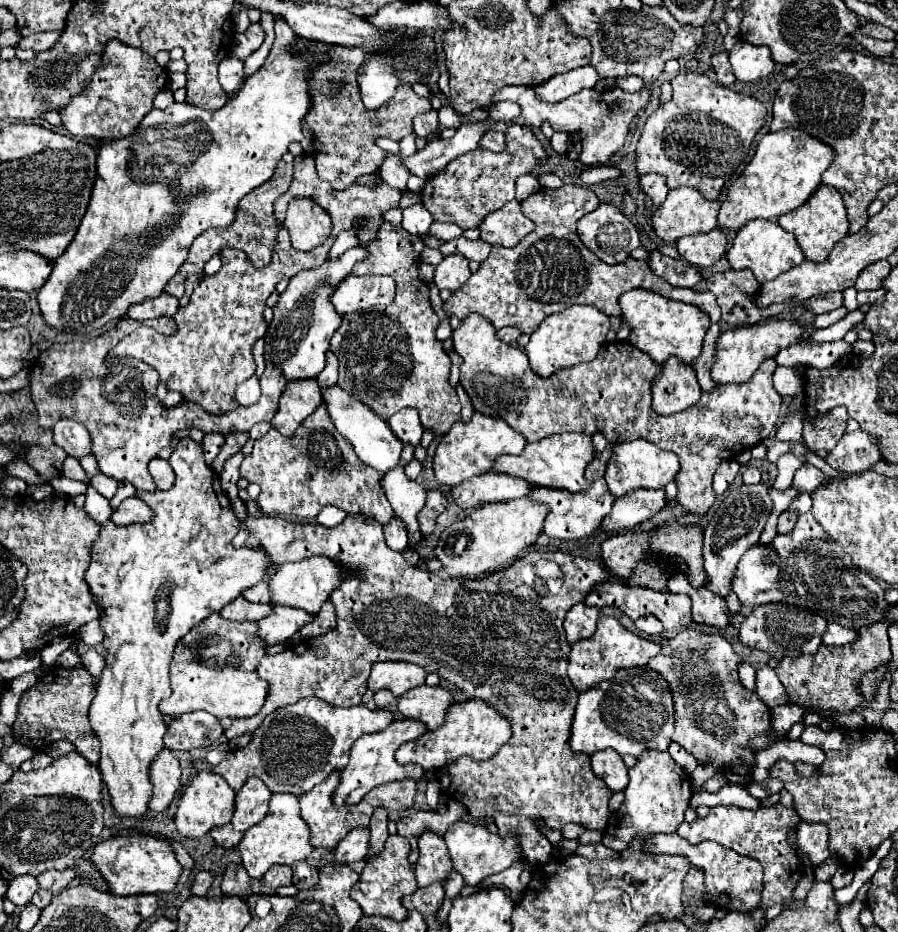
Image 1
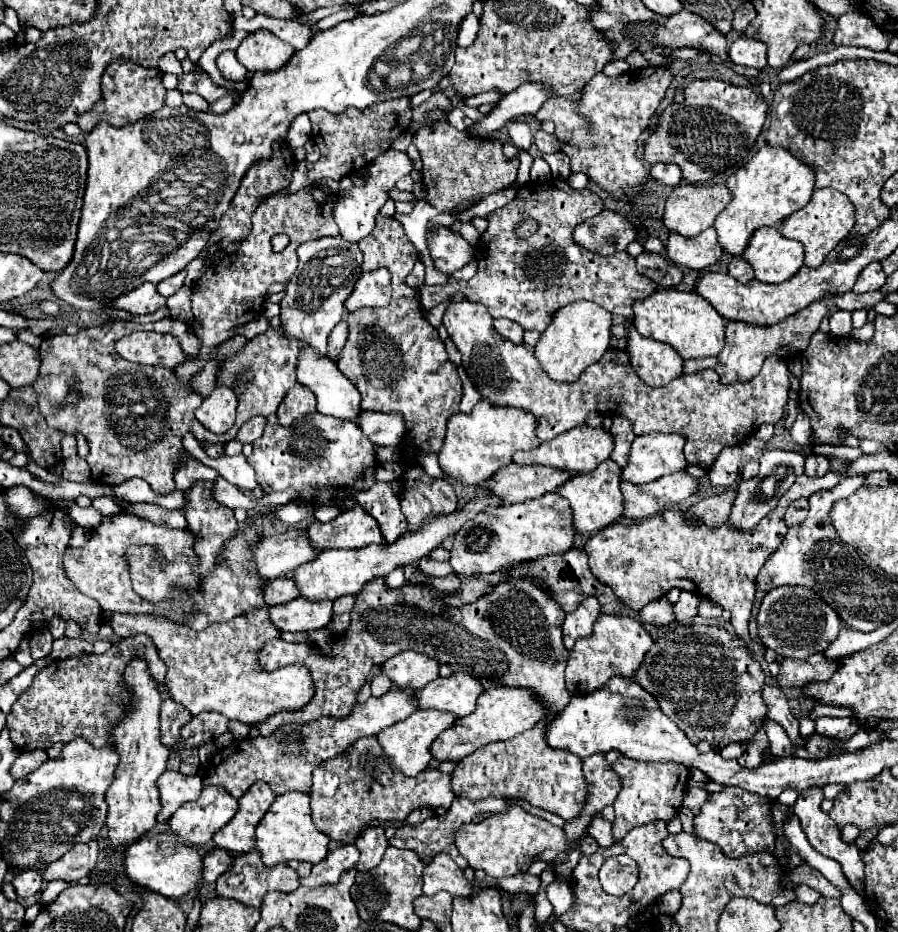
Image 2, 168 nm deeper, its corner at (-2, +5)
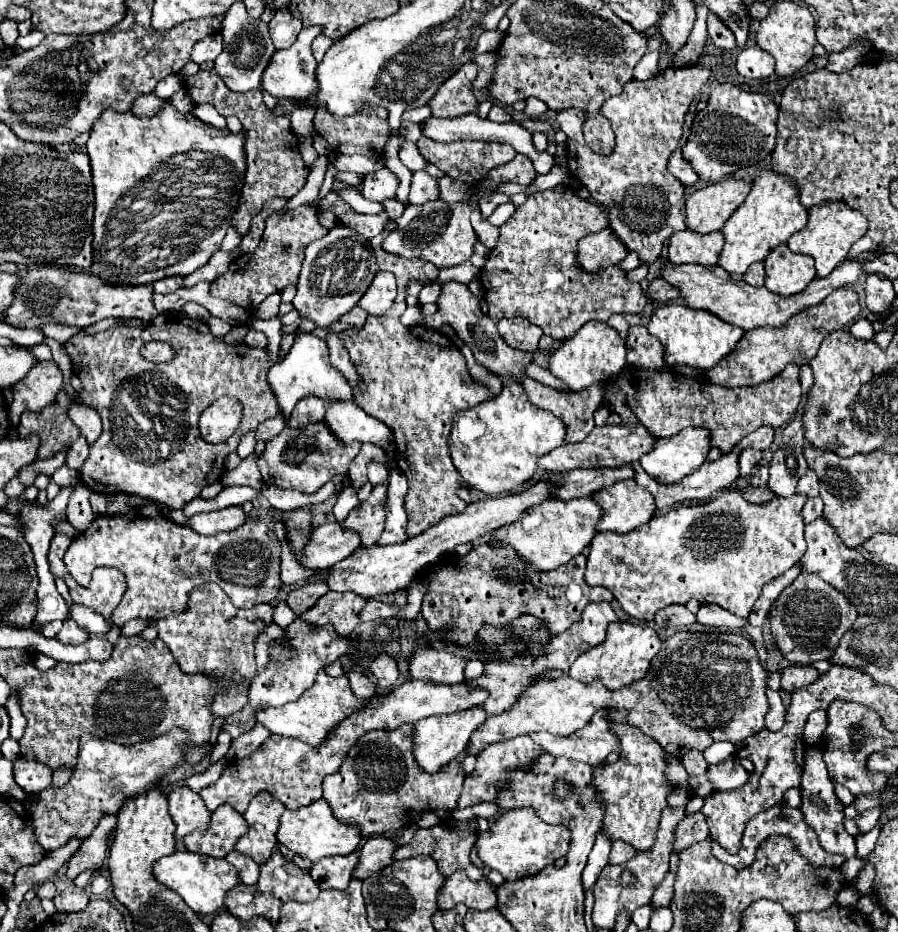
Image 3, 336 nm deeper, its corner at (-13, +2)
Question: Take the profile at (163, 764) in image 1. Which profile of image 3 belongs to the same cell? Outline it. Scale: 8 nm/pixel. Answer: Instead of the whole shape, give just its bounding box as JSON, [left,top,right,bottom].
[169,786,211,838]

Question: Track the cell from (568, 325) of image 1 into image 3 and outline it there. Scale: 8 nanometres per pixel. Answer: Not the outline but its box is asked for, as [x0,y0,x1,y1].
[549,322,627,390]

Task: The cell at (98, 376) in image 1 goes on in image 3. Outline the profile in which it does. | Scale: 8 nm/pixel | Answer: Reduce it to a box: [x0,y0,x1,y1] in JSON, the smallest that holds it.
[55,312,283,508]

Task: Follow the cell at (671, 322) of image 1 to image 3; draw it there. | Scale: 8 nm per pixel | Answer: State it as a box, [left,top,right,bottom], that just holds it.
[647,302,743,370]

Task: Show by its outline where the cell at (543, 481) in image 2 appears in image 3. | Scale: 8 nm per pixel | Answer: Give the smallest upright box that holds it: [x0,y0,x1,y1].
[551,468,633,500]

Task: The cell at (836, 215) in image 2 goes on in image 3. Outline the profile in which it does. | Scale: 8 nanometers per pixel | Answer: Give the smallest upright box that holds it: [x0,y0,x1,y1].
[787,200,867,278]

